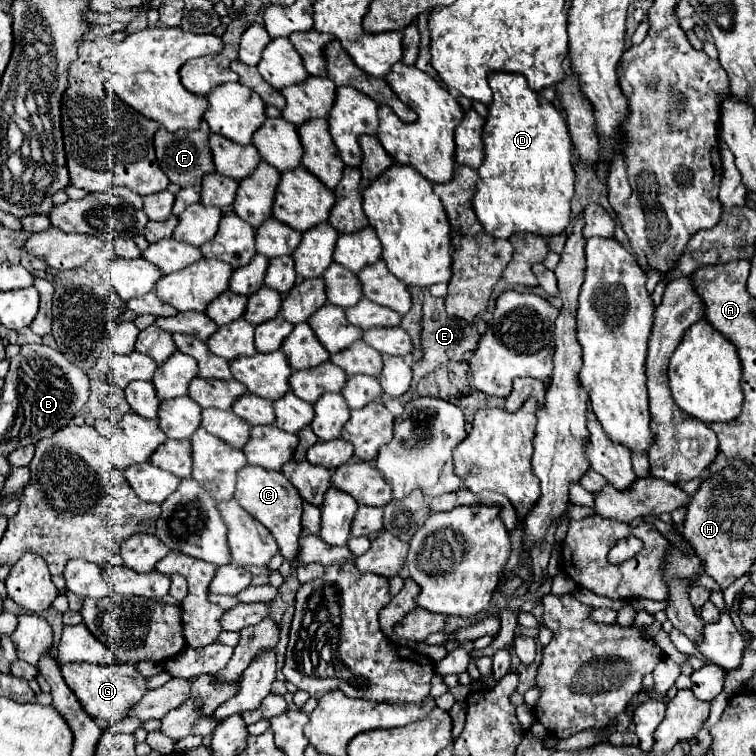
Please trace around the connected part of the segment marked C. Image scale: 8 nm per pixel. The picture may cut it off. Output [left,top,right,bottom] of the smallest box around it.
[234,466,302,560]

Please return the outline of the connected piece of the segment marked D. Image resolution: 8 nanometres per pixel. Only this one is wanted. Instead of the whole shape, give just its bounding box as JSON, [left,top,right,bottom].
[472,72,574,240]

